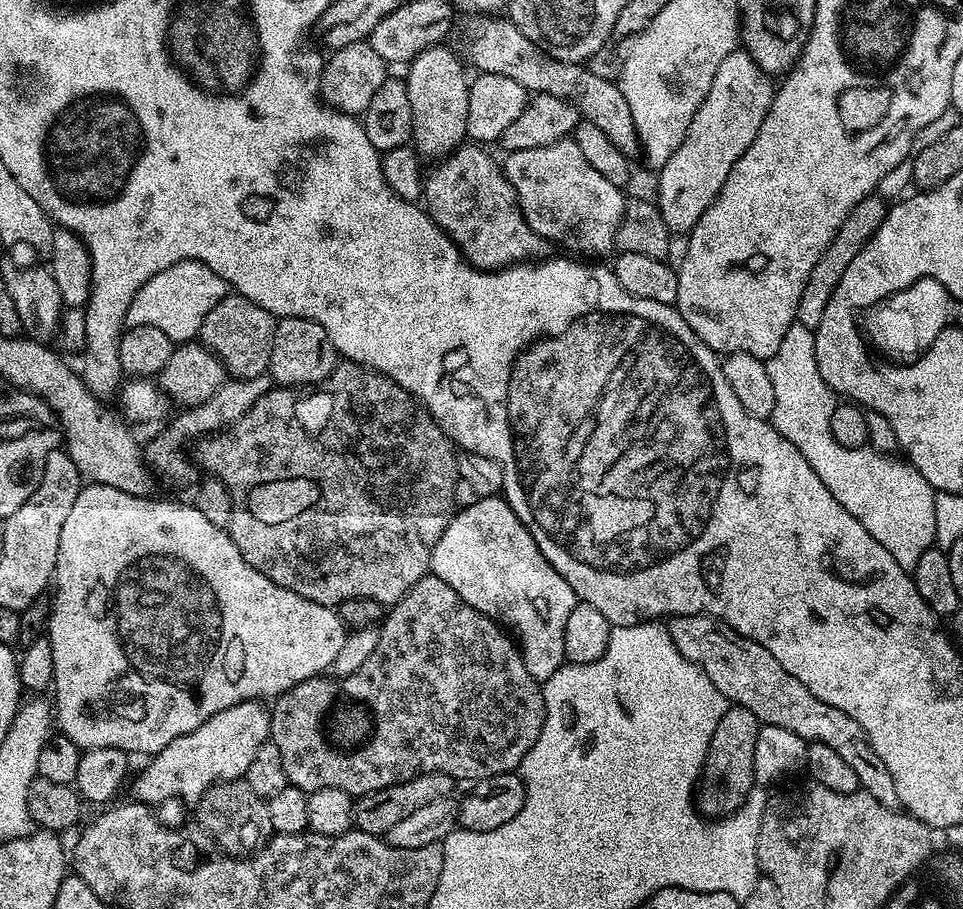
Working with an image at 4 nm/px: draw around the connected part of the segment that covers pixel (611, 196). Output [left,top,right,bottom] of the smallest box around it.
[503,138,625,258]

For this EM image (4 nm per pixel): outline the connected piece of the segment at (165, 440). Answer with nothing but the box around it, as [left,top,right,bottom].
[143,374,274,485]

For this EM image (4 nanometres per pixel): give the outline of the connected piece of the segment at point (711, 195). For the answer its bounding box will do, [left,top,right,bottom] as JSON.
[658,50,776,234]

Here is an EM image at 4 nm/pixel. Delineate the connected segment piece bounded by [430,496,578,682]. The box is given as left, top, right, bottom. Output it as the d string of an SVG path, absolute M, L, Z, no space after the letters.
M482 496L470 506L459 509L434 546L430 572L442 578L442 582L446 582L446 586L450 586L450 590L466 602L466 606L474 606L474 610L486 614L514 633L526 662L526 670L530 670L535 680L546 681L564 667L566 622L570 619L570 610L574 610L578 603L576 595L574 590L570 590L570 582L566 582L566 578L562 578L562 574L546 562L542 550L538 550L534 538L507 500L500 496Z

